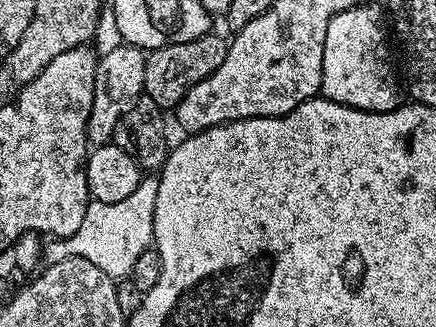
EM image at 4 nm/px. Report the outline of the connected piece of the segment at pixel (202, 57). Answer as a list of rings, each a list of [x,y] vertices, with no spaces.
[[[210,34],[200,36],[191,42],[175,42],[162,48],[154,48],[145,57],[145,73],[143,82],[145,83],[144,95],[151,98],[163,110],[176,109],[177,104],[199,82],[203,82],[219,66],[223,66],[223,58],[227,58],[229,45],[226,37]]]

